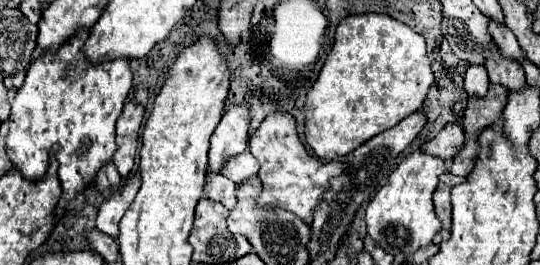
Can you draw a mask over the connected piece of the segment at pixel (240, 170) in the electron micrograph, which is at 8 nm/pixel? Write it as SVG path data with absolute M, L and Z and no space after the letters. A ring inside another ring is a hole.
M246 150L246 152L238 154L238 156L232 156L232 158L224 164L222 174L224 174L226 178L230 178L232 182L242 184L242 182L248 180L250 176L258 174L258 162L256 162L256 158Z

